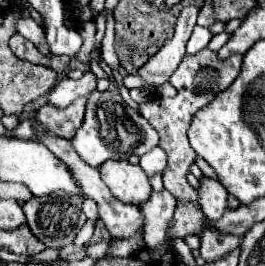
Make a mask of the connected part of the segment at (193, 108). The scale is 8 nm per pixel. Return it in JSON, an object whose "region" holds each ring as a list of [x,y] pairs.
{"region":[[[201,50],[197,56],[185,56],[179,68],[173,72],[169,82],[177,88],[175,98],[153,98],[147,104],[141,104],[141,114],[151,120],[153,128],[159,130],[159,148],[167,152],[167,168],[163,170],[163,184],[165,188],[177,198],[177,200],[193,200],[197,202],[197,190],[187,182],[189,166],[195,162],[195,150],[189,144],[187,128],[191,124],[191,118],[195,112],[203,106],[207,106],[219,90],[225,90],[241,70],[243,56],[231,56],[229,60],[219,60],[215,52]]]}

